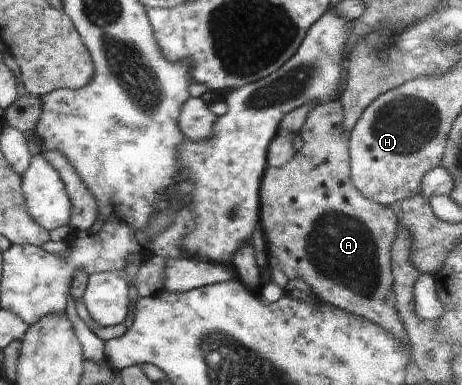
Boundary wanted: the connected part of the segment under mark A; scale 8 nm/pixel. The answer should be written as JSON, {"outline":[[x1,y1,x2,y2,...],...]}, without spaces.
{"outline":[[340,100,313,105,298,133,304,141,301,149,285,165,267,169,261,193,260,221,266,249,289,280,306,281,321,301,353,316,361,316,386,330,396,341,396,347,406,354,408,369,413,364,417,366,417,362,412,356,412,343,396,305,391,261,393,243,400,231,398,217,387,205,365,197,352,182,350,134,344,128,344,121,345,110]]}

